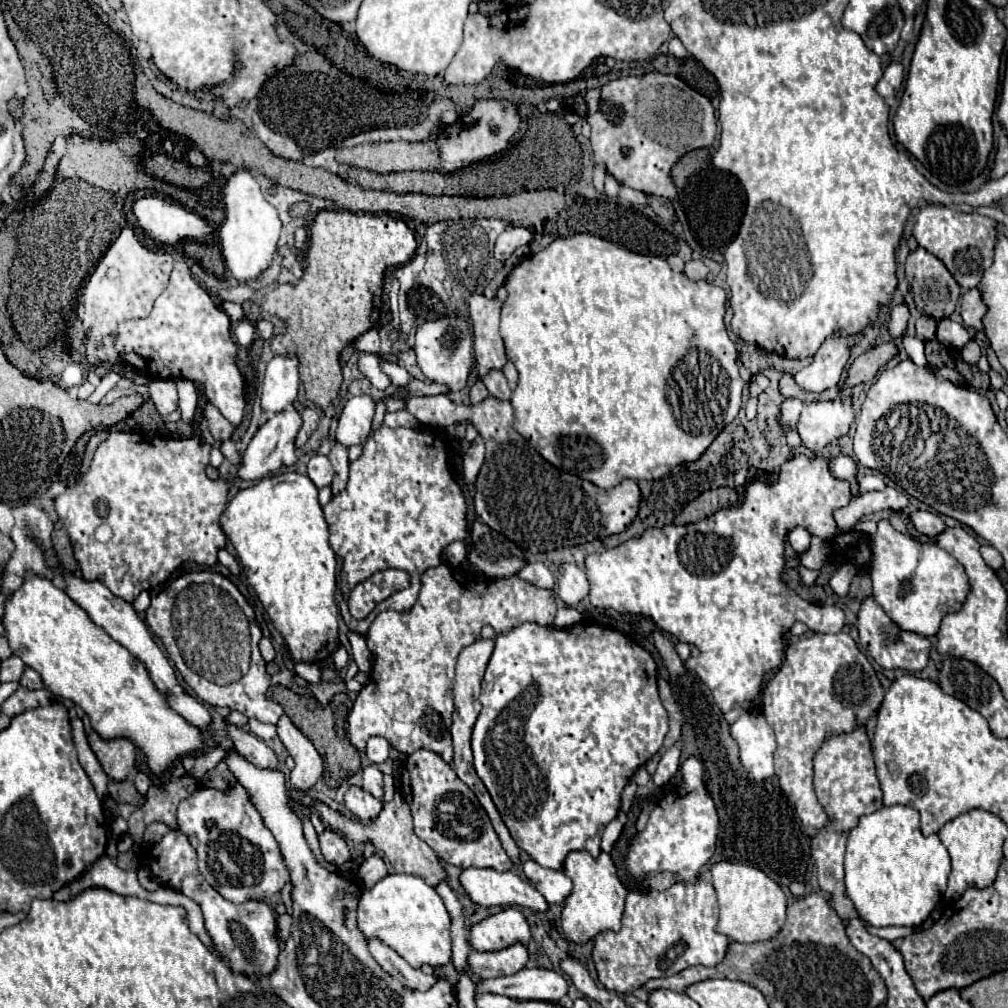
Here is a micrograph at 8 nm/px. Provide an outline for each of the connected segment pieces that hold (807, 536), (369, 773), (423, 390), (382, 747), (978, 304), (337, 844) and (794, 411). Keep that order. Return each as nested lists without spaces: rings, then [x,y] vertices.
[[[795,526],[789,532],[789,544],[793,546],[795,552],[803,554],[810,546],[811,537],[811,534],[803,526]]]
[[[375,766],[363,768],[363,790],[375,798],[383,798],[383,774]]]
[[[411,380],[407,388],[403,388],[399,394],[395,394],[395,398],[405,398],[405,396],[435,396],[435,394],[447,394],[449,388],[445,384],[425,384],[419,380]]]
[[[373,736],[369,742],[367,742],[367,748],[365,748],[365,754],[367,758],[373,762],[373,764],[381,764],[389,758],[389,742],[385,738],[379,738],[379,736]]]
[[[971,288],[967,290],[963,296],[961,296],[961,316],[963,316],[963,324],[967,328],[973,328],[975,332],[983,330],[983,316],[987,314],[987,306],[983,304],[983,296],[981,296],[981,290],[979,288]]]
[[[325,830],[319,836],[319,842],[321,842],[321,852],[323,852],[327,862],[331,862],[331,864],[345,864],[351,858],[347,842],[337,832]]]
[[[785,400],[783,402],[783,406],[781,406],[781,410],[779,410],[779,414],[783,414],[781,418],[779,418],[779,424],[783,426],[783,428],[795,428],[795,424],[797,424],[797,414],[799,414],[799,410],[801,410],[801,402],[799,400]]]

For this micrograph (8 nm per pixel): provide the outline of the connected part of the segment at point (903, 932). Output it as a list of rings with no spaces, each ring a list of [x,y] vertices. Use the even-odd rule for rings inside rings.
[[[865,924],[865,928],[867,928],[867,932],[879,936],[879,938],[885,938],[885,940],[897,940],[897,938],[907,936],[907,934],[913,934],[913,932],[919,930],[921,926],[917,926],[917,928],[895,928],[895,926],[889,926],[889,928],[875,928],[875,926],[871,926],[871,924]]]

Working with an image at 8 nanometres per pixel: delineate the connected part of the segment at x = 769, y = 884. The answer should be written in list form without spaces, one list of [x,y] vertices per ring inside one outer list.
[[[715,862],[711,866],[713,888],[719,900],[719,922],[715,930],[729,936],[735,942],[757,942],[773,938],[785,924],[787,900],[779,884],[771,880],[763,870],[737,864],[737,862]]]

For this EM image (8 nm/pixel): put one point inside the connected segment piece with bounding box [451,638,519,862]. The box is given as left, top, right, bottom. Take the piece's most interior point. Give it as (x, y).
(471, 663)

